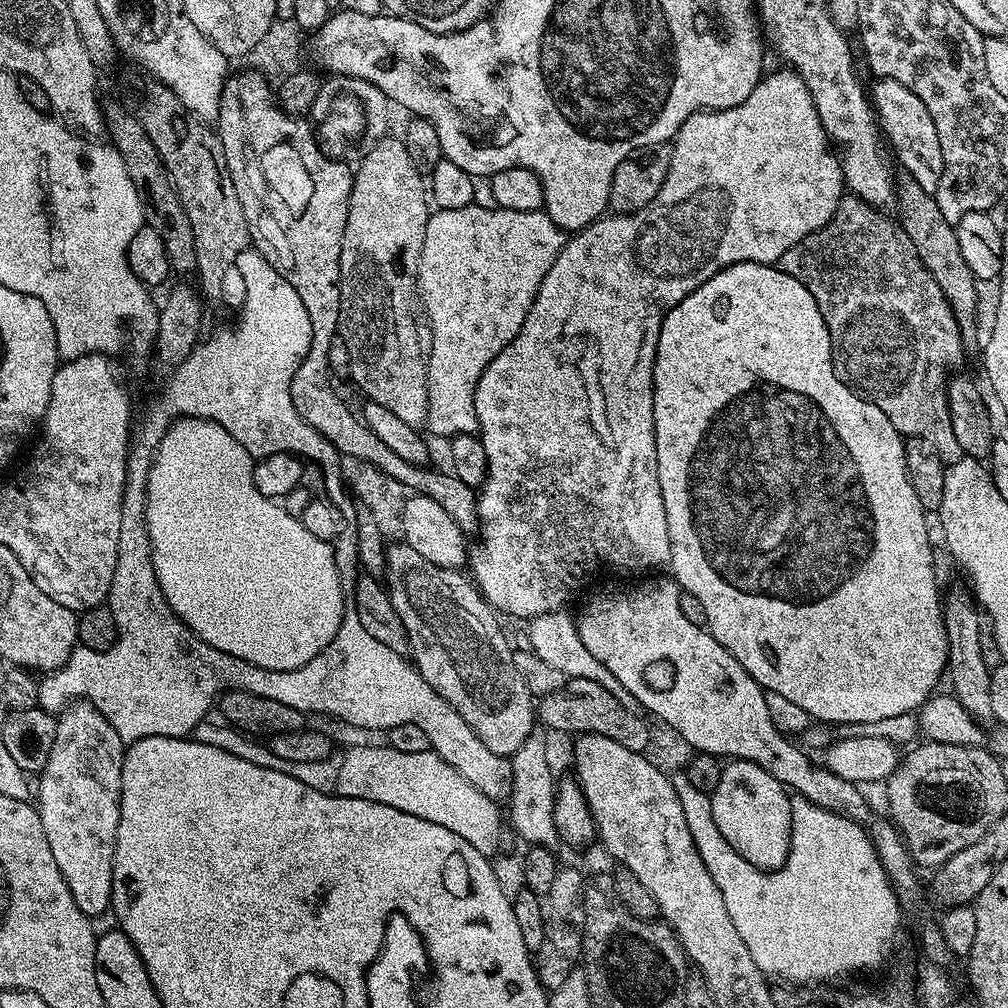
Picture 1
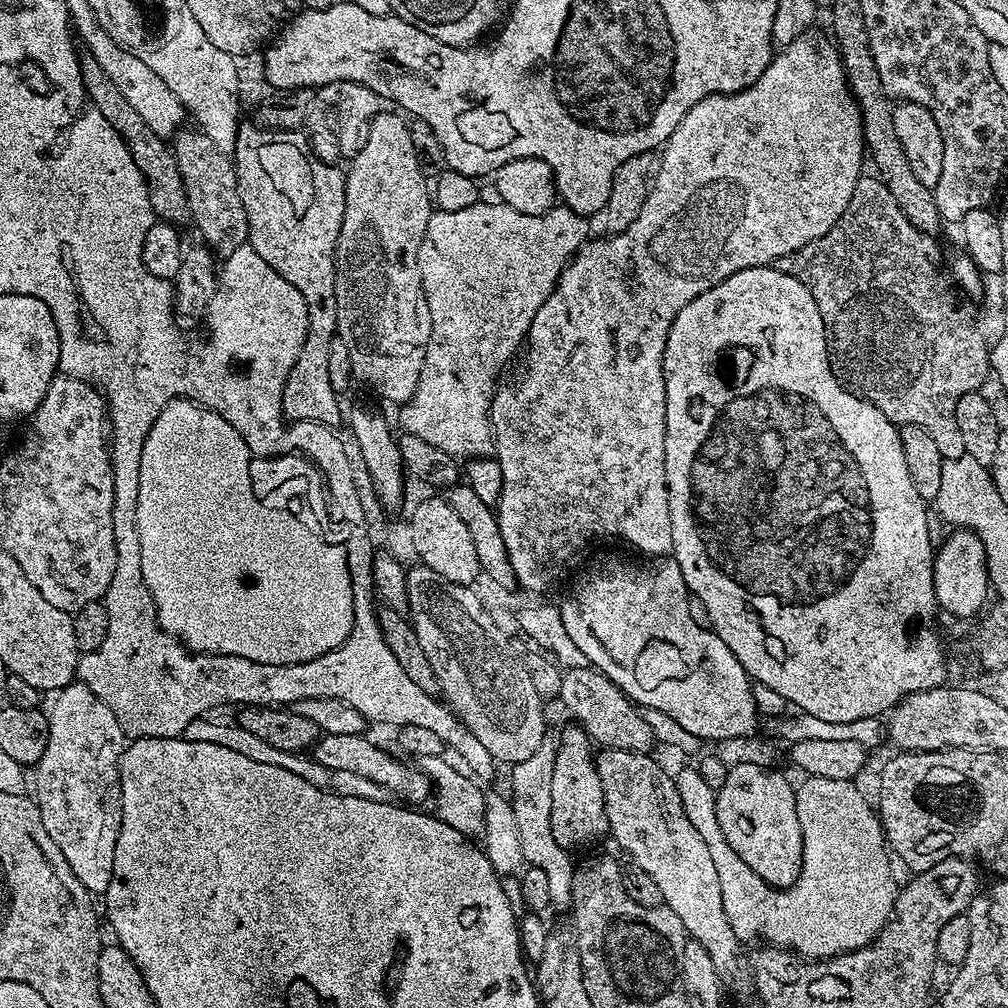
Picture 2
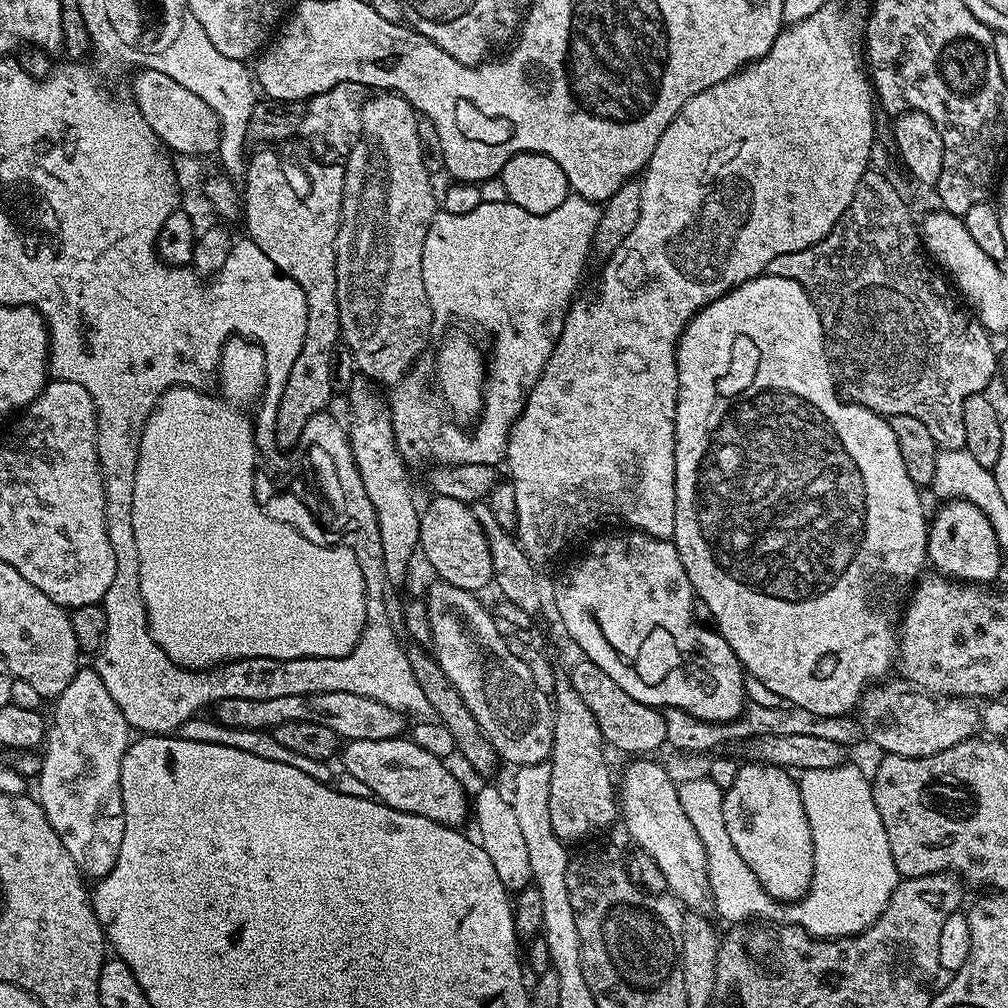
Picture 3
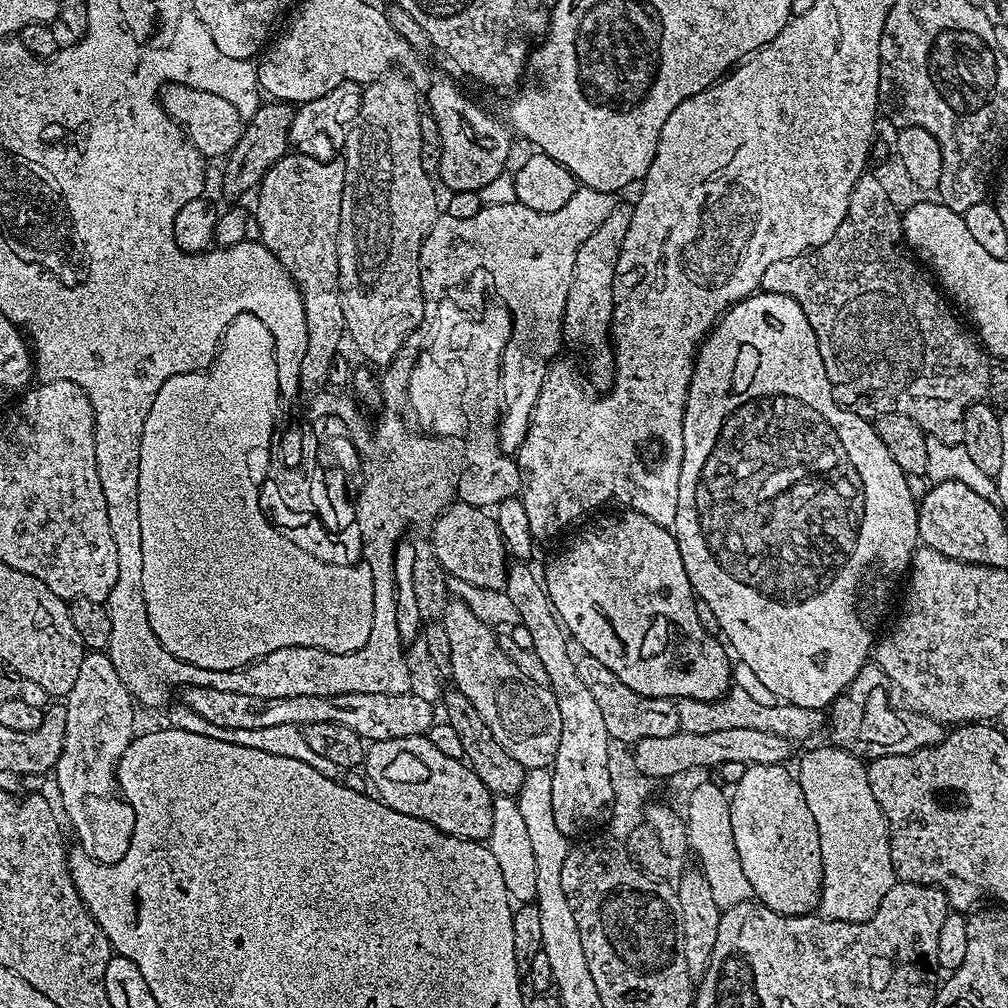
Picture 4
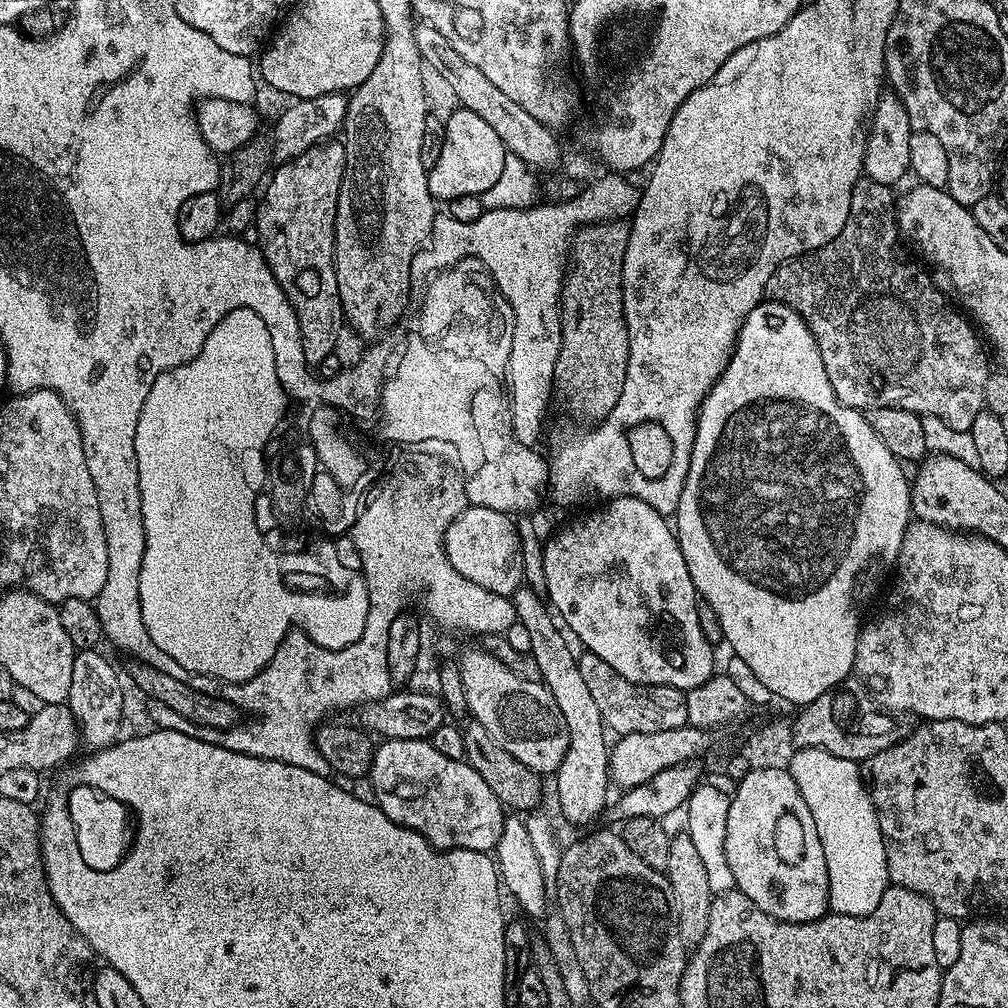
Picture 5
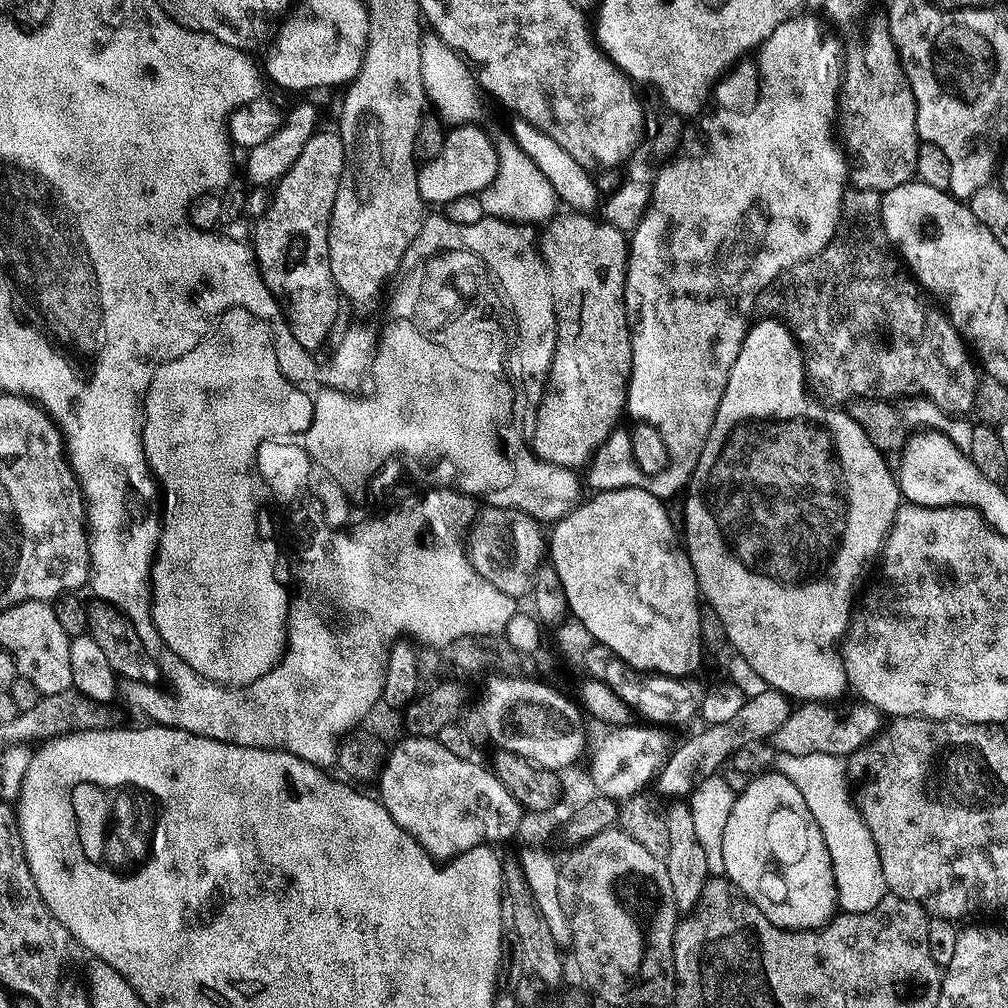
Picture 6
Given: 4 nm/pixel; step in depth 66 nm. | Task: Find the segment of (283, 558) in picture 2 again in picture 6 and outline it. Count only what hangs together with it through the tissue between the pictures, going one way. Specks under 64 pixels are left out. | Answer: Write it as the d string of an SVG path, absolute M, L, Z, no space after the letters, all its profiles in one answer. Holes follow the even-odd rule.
M230 312L232 316L224 318L224 324L220 324L220 332L216 332L216 336L205 336L202 346L196 348L196 352L192 350L192 356L184 356L184 360L174 358L176 365L172 368L155 370L143 408L142 431L148 466L159 487L166 490L161 542L152 562L150 577L152 621L156 632L168 647L169 653L179 657L199 677L223 686L241 688L267 674L268 664L272 664L272 660L276 660L276 652L280 652L280 636L284 636L284 592L276 588L276 580L272 580L272 568L268 568L268 556L264 556L264 548L260 548L260 544L256 544L256 536L252 536L252 468L255 468L256 444L262 438L275 432L285 432L288 425L297 423L298 418L303 417L308 409L308 400L304 400L304 394L292 392L292 388L280 380L280 372L276 372L278 360L272 360L272 344L268 344L268 332L264 332L264 327L256 324L252 316L244 316L244 312ZM164 588L168 588L169 596L160 596Z

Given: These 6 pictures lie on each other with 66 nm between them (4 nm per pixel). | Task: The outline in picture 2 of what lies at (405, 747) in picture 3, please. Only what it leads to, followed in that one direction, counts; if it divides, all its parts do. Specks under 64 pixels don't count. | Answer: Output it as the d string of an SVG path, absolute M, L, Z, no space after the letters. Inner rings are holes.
M330 734L321 735L311 749L311 759L316 760L322 766L326 766L332 772L338 770L350 770L354 774L362 774L362 778L370 778L382 785L393 797L401 796L401 801L416 806L419 800L429 799L433 791L431 780L420 771L419 767L403 764L396 756L391 756L384 748L371 744L367 735L361 734Z

